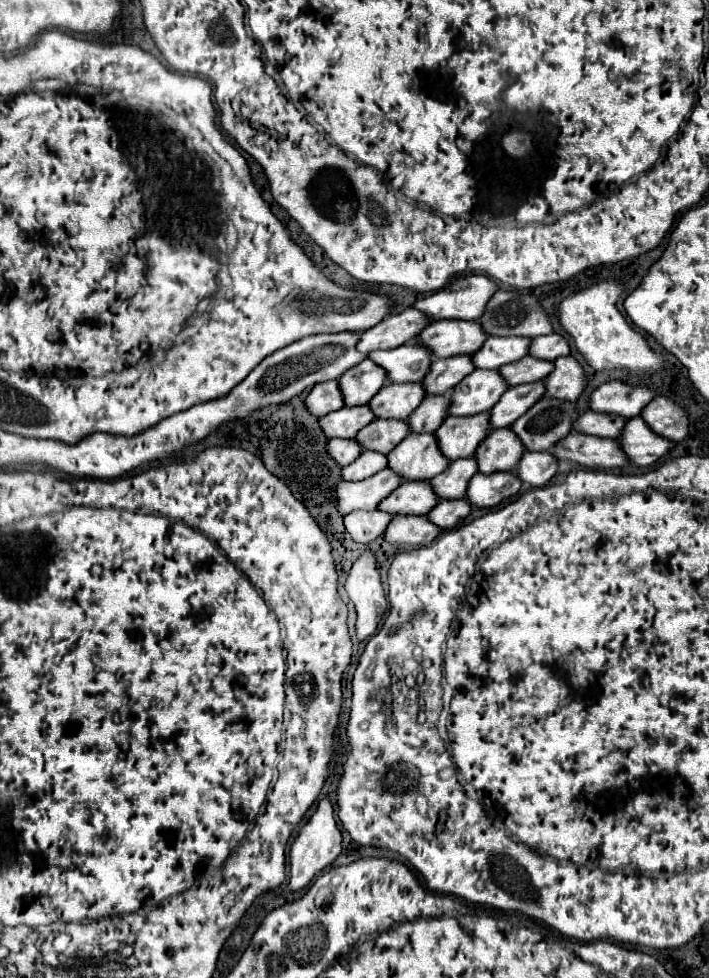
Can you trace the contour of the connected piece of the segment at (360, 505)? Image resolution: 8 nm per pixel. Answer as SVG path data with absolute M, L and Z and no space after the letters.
M383 469L377 475L365 479L365 481L341 481L333 487L333 501L337 505L339 515L349 515L353 511L365 509L371 511L389 495L401 479L393 475L393 471Z

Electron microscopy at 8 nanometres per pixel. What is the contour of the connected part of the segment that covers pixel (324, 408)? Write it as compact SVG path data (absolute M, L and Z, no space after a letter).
M337 381L317 383L317 387L313 387L313 391L305 397L305 407L315 417L321 417L321 415L327 415L331 411L337 411L343 405L345 403L341 399L341 391L337 387Z

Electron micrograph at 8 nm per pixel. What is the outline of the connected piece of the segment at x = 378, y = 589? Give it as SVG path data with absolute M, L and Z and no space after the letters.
M363 551L363 555L355 561L347 577L345 589L357 613L355 635L359 641L365 641L375 633L377 623L387 609L379 571L375 567L375 555L371 551Z

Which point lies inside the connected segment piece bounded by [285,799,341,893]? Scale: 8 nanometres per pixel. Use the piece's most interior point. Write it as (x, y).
(318, 843)

